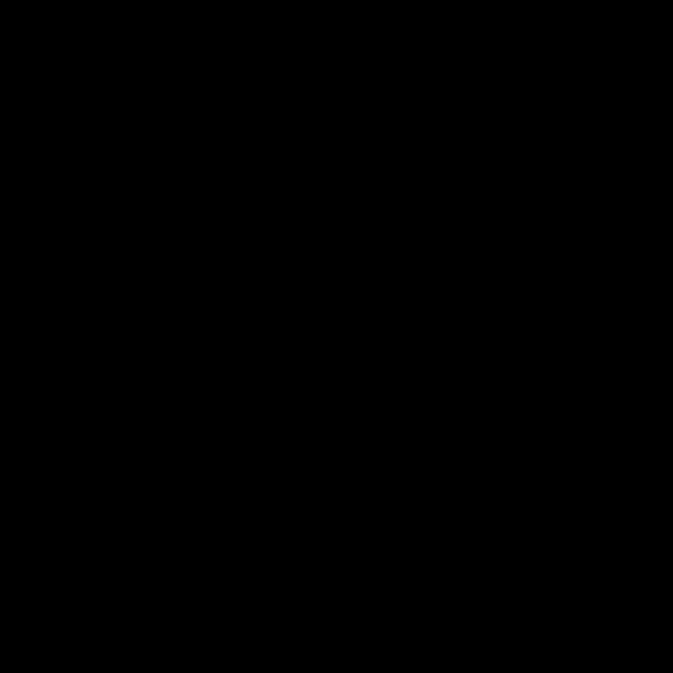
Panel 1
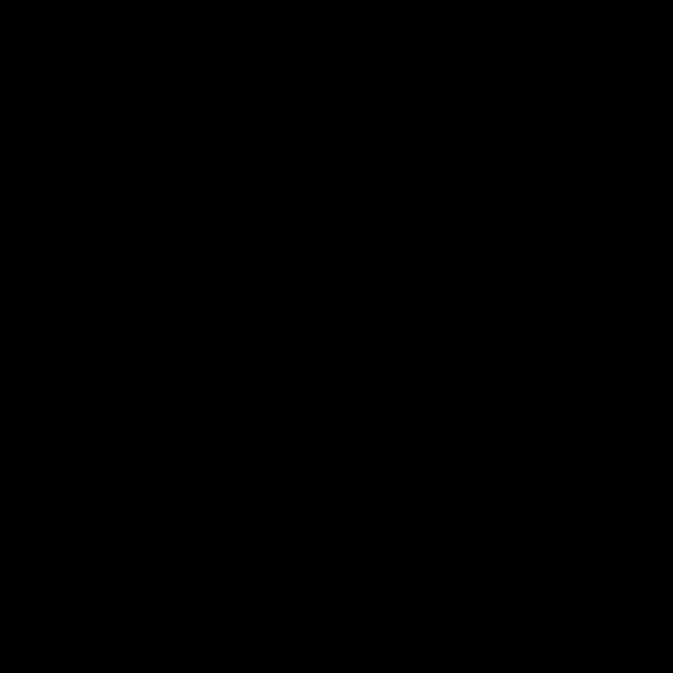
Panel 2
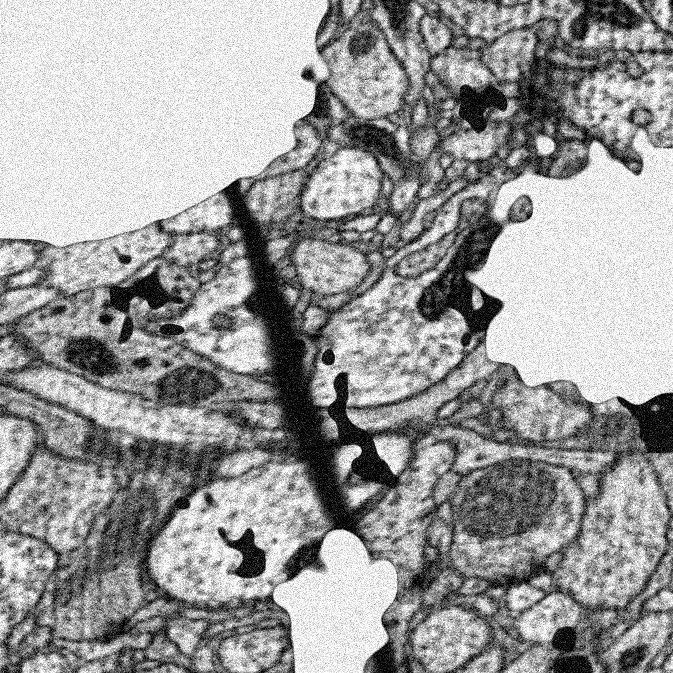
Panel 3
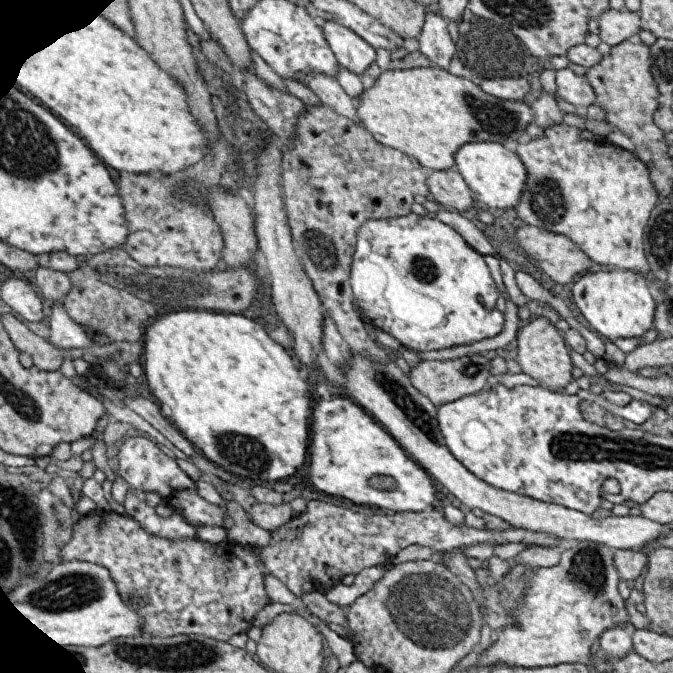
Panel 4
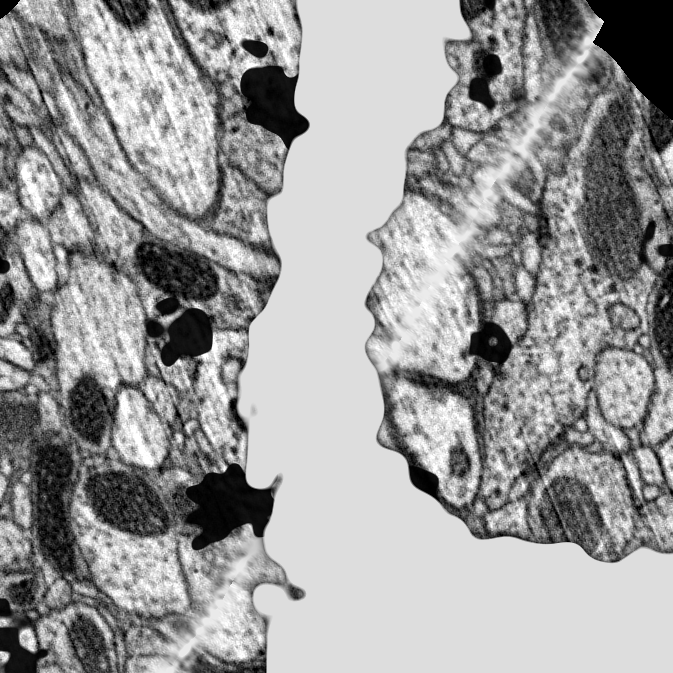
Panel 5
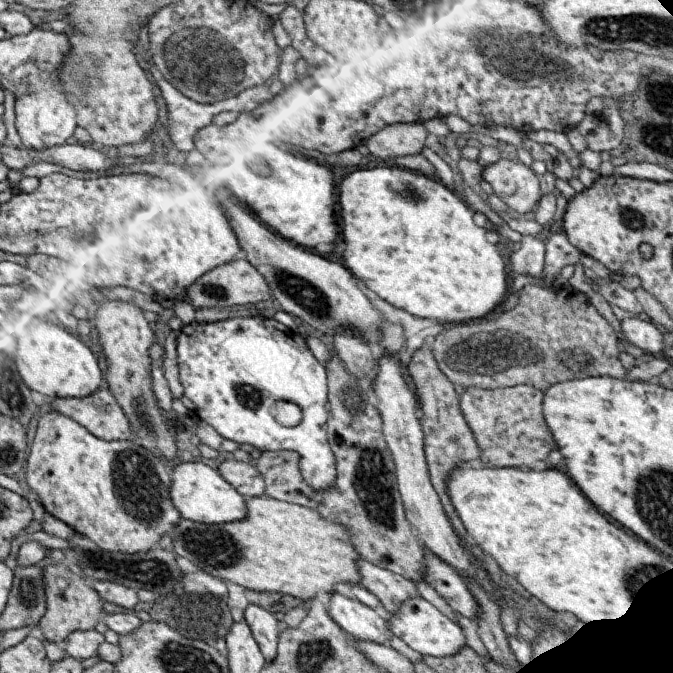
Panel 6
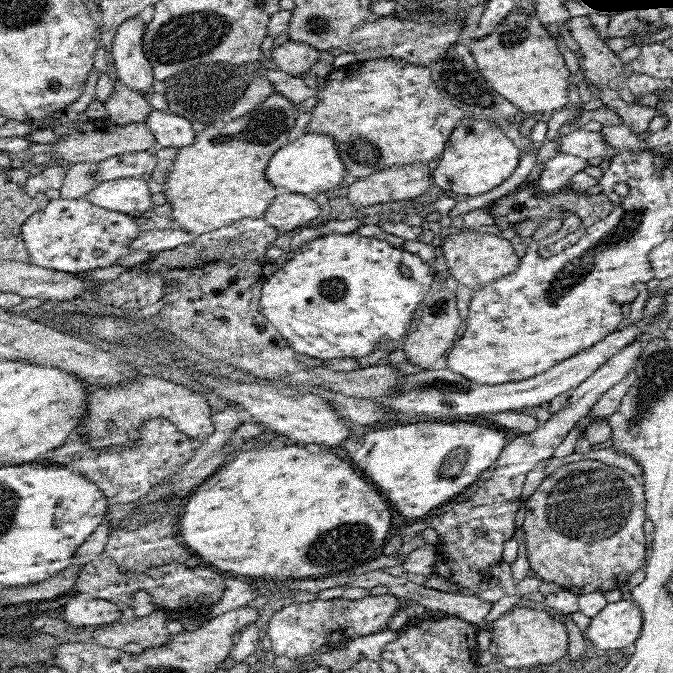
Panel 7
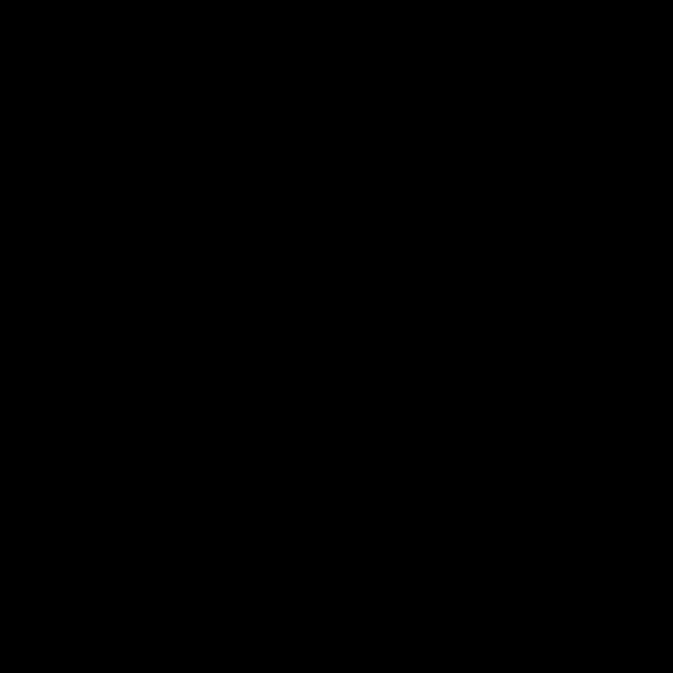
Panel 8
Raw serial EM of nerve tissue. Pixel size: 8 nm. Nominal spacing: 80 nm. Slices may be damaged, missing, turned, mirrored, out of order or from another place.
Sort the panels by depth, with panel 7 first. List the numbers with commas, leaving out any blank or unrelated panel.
7, 4, 3, 6, 5

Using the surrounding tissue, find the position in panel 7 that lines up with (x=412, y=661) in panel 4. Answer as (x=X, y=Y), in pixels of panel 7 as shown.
(x=616, y=552)

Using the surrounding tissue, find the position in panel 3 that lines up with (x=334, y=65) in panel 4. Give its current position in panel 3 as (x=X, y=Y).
(x=20, y=279)

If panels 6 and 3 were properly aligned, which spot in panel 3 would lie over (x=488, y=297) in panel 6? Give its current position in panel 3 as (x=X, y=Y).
(x=172, y=561)

